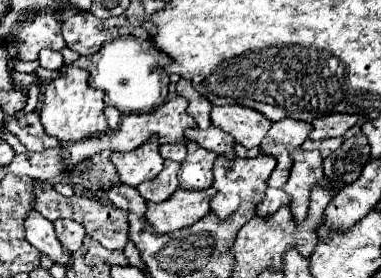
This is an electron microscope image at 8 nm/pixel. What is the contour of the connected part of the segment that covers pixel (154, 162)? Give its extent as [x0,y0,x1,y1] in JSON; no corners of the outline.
[111,142,163,188]

